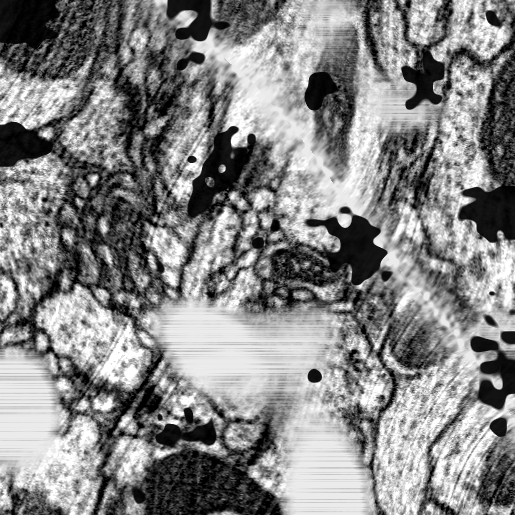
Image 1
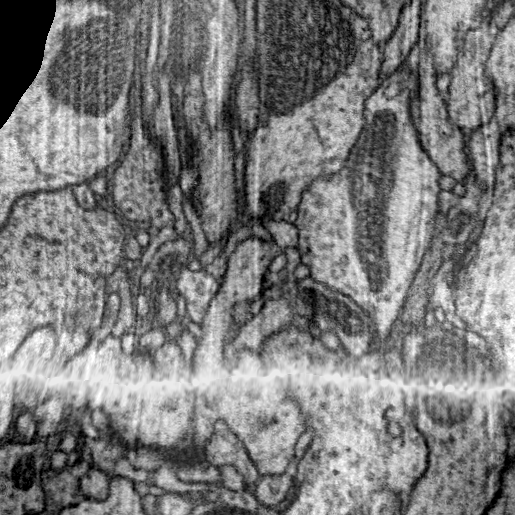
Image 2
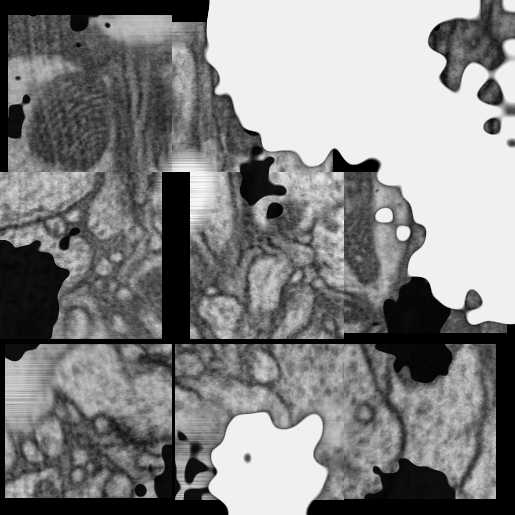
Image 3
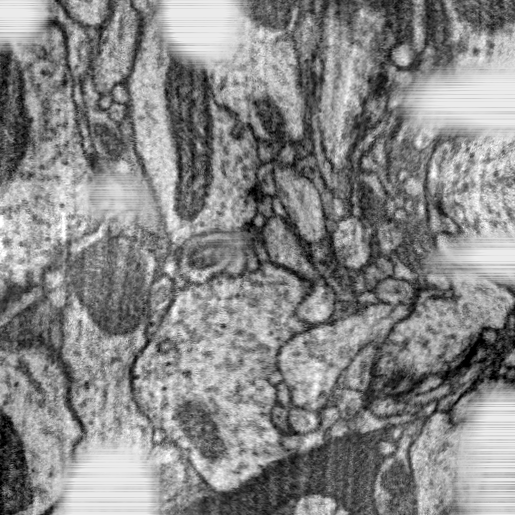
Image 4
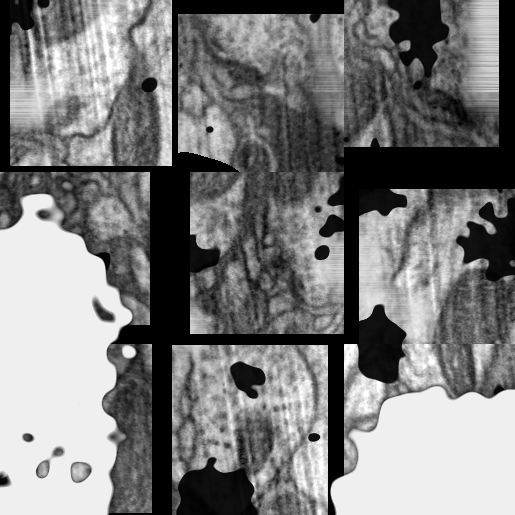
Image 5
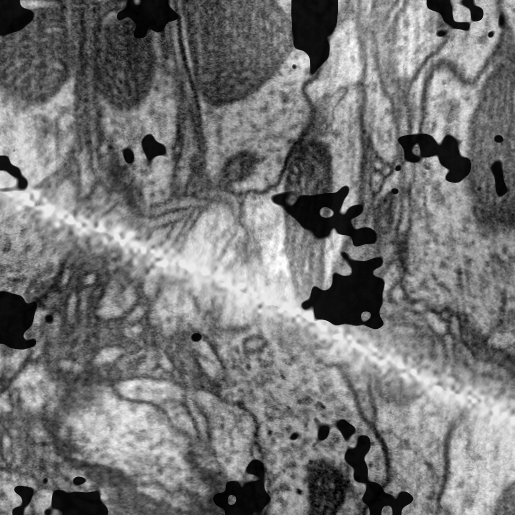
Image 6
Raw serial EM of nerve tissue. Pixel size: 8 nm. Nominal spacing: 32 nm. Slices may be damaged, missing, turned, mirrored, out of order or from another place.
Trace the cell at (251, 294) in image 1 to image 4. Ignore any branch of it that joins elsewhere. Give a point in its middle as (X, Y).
(281, 245)

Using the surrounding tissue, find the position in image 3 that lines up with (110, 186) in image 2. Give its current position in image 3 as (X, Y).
(83, 215)

